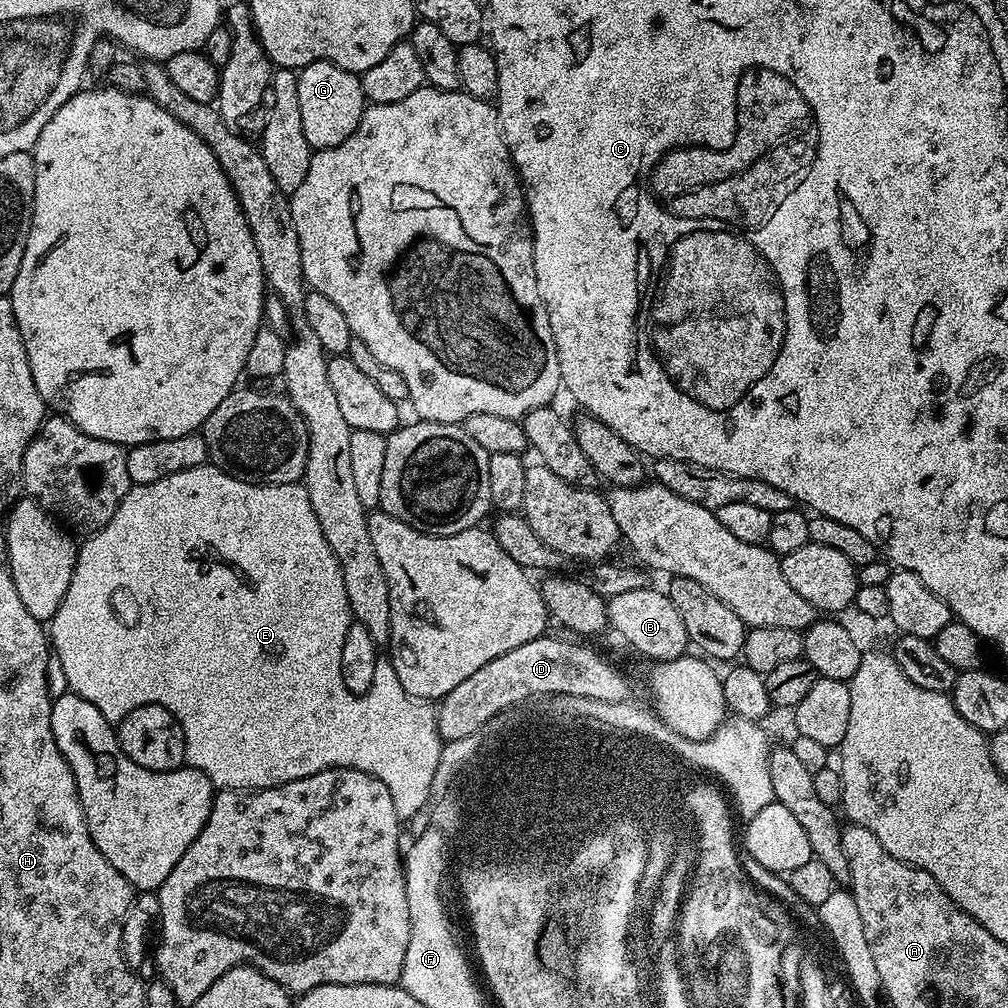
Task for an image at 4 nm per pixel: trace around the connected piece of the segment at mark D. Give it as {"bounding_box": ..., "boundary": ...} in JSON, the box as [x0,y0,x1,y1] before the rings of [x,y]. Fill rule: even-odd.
{"bounding_box":[438,634,630,742],"boundary":[[[545,634],[530,642],[522,642],[522,646],[514,646],[514,650],[486,662],[482,670],[474,670],[470,678],[458,682],[458,686],[454,686],[454,690],[450,690],[450,694],[438,704],[441,741],[453,742],[457,736],[471,732],[487,720],[496,709],[504,708],[509,701],[520,700],[528,693],[563,689],[607,697],[614,706],[627,700],[630,696],[627,678],[606,657],[587,648],[584,645],[587,643],[572,640],[559,640],[556,636]]]}

